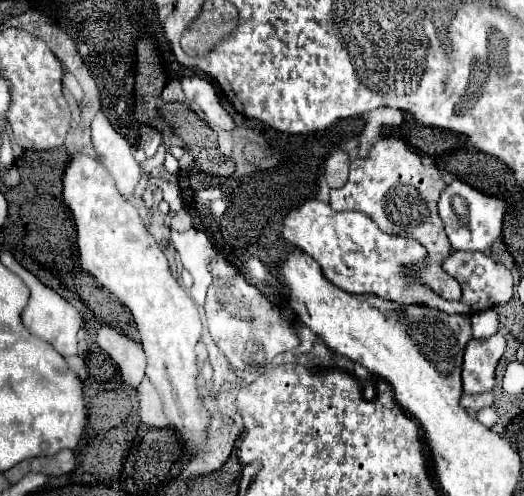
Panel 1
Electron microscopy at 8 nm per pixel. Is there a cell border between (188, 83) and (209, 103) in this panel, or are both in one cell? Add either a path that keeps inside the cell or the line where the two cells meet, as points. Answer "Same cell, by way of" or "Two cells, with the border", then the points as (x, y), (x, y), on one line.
Same cell, by way of (191, 87), (206, 93)

